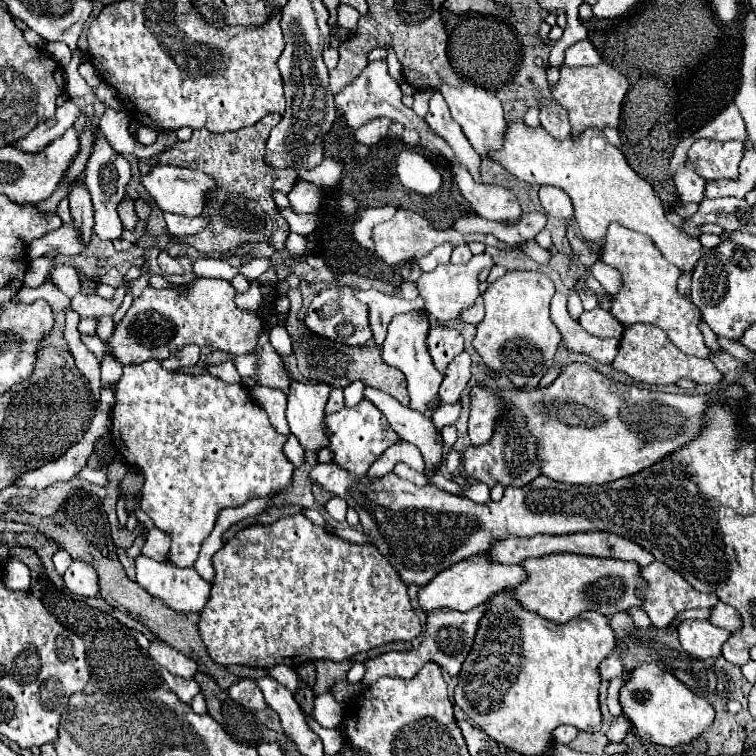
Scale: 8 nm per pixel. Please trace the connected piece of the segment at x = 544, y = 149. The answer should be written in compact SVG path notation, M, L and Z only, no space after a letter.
M515 123L507 129L505 145L495 151L491 159L525 183L555 185L563 189L573 201L577 225L589 243L601 245L609 223L619 223L653 237L661 253L683 273L691 271L701 257L699 239L685 237L685 233L665 219L661 199L653 193L651 185L629 167L625 155L605 139L603 131L587 129L577 141L571 137L557 141L543 127L531 129L525 123Z

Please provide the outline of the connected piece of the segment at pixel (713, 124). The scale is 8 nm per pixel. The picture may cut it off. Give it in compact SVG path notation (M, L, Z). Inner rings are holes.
M735 103L727 105L725 111L721 111L713 121L709 121L701 129L697 129L691 137L693 139L713 139L713 141L719 141L719 143L725 143L725 141L731 141L731 139L737 139L741 143L749 141L743 117L741 117Z

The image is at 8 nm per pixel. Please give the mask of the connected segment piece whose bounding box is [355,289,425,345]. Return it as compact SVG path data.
M377 289L369 291L355 291L355 297L361 303L367 303L369 309L369 325L373 331L373 339L377 345L383 345L385 335L387 335L387 325L397 313L407 313L407 311L424 310L425 302L421 297L415 300L403 301L395 295L385 295Z

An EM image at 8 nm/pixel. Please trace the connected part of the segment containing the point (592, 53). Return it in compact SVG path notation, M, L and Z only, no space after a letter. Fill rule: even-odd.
M583 39L575 45L571 45L565 53L565 65L569 67L581 67L581 65L599 65L603 63L601 51L593 45L591 39Z

